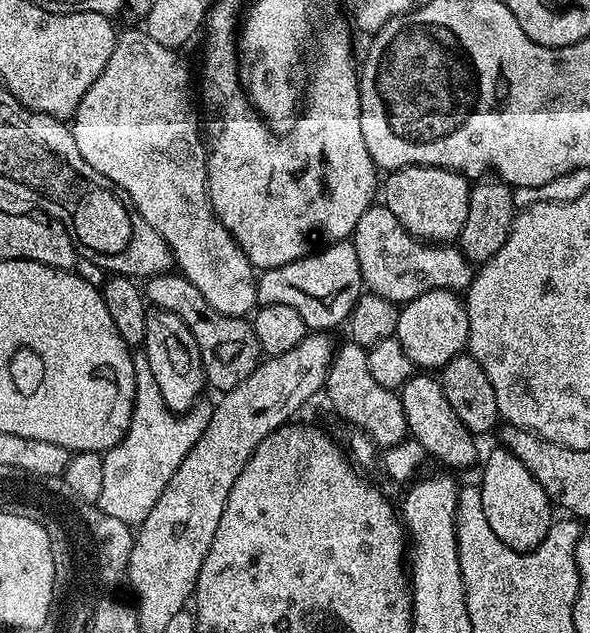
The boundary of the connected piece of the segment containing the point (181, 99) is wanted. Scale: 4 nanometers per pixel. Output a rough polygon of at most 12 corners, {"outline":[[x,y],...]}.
{"outline":[[123,31],[70,129],[210,308],[258,274],[208,199],[194,78]]}

